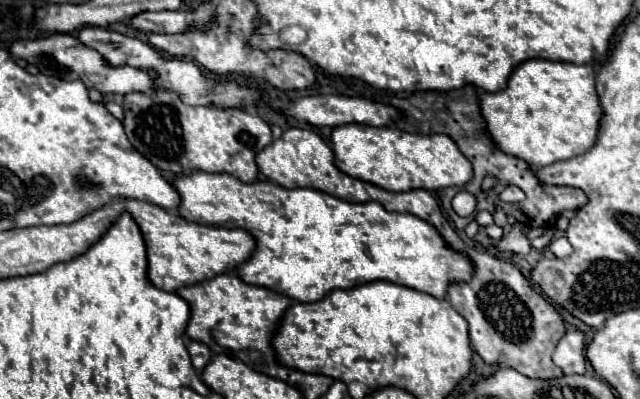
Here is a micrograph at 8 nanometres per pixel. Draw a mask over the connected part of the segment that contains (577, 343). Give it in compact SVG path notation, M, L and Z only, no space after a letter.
M571 331L563 335L557 349L553 351L553 363L563 371L563 375L585 373L587 359L585 359L585 339L581 331Z

